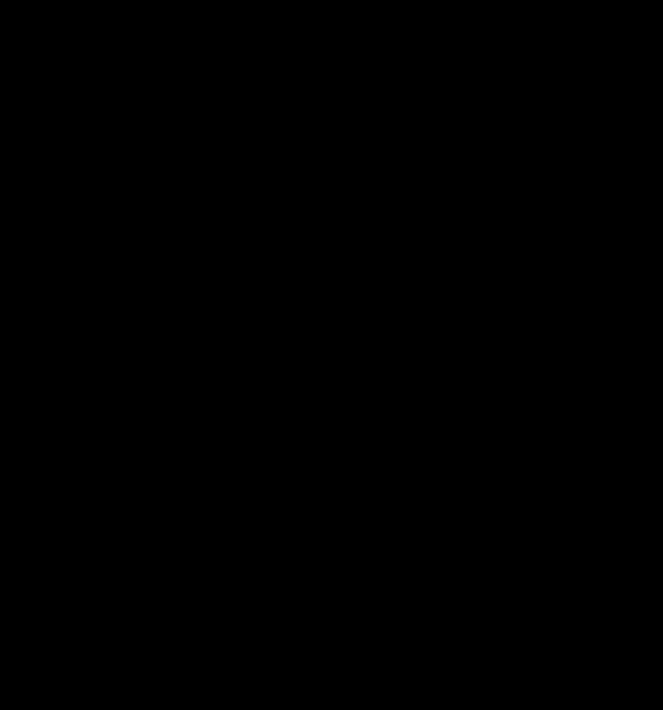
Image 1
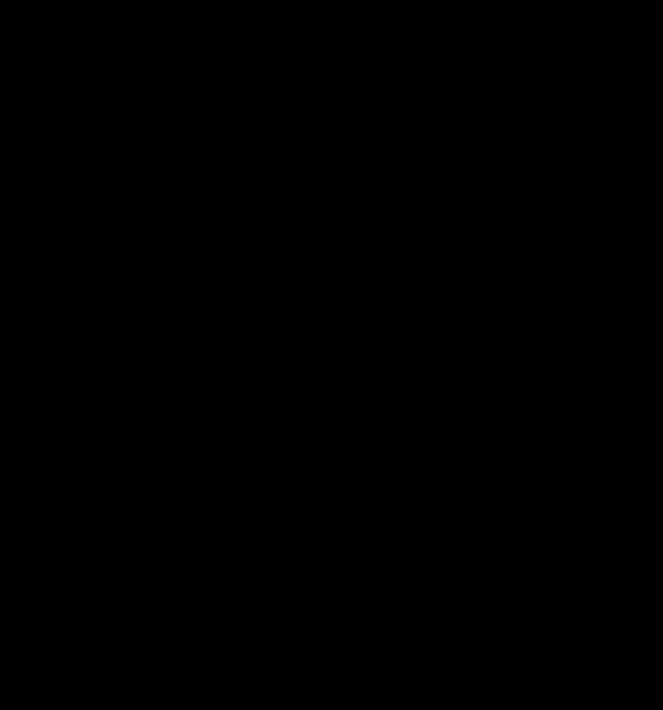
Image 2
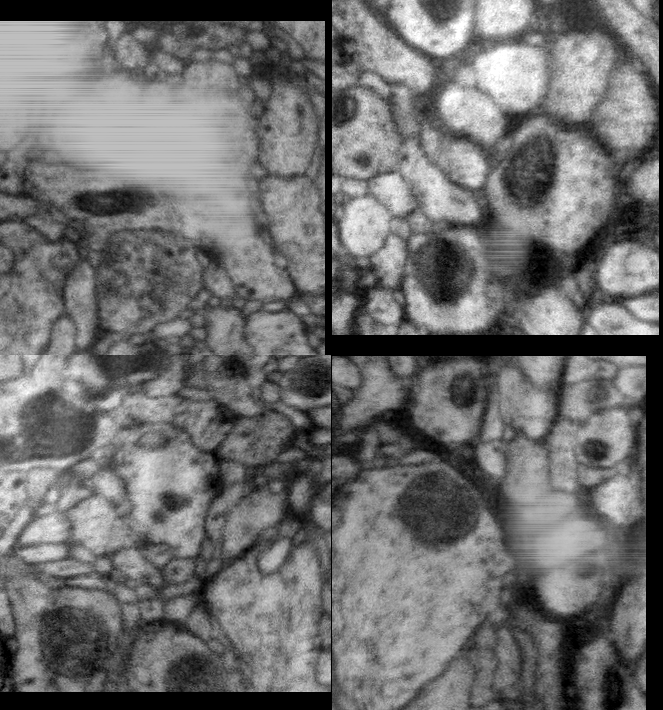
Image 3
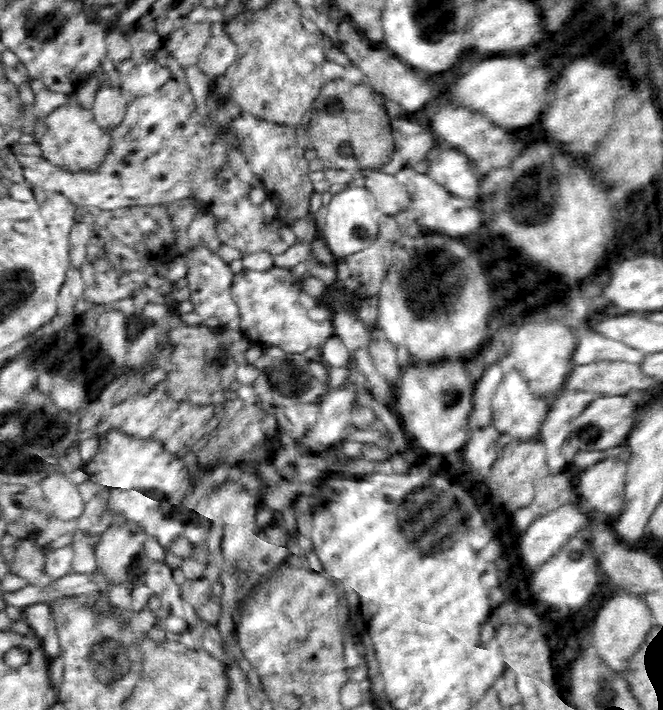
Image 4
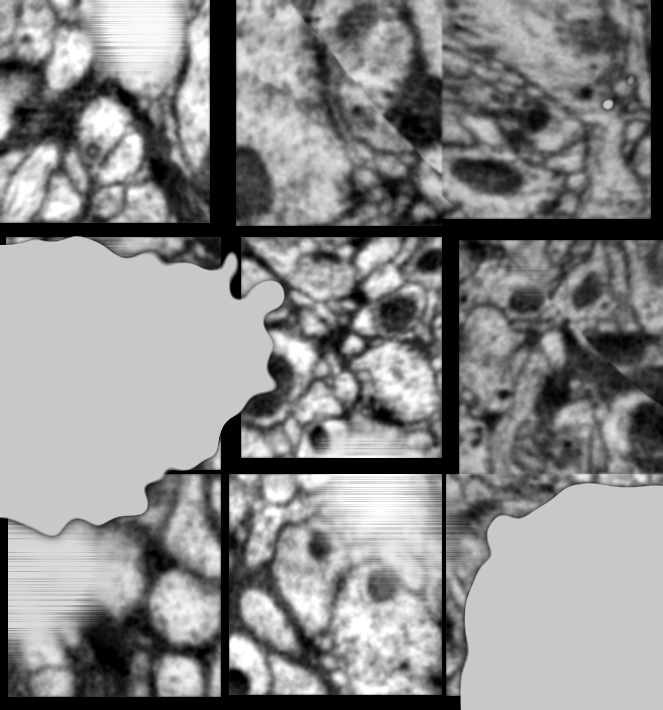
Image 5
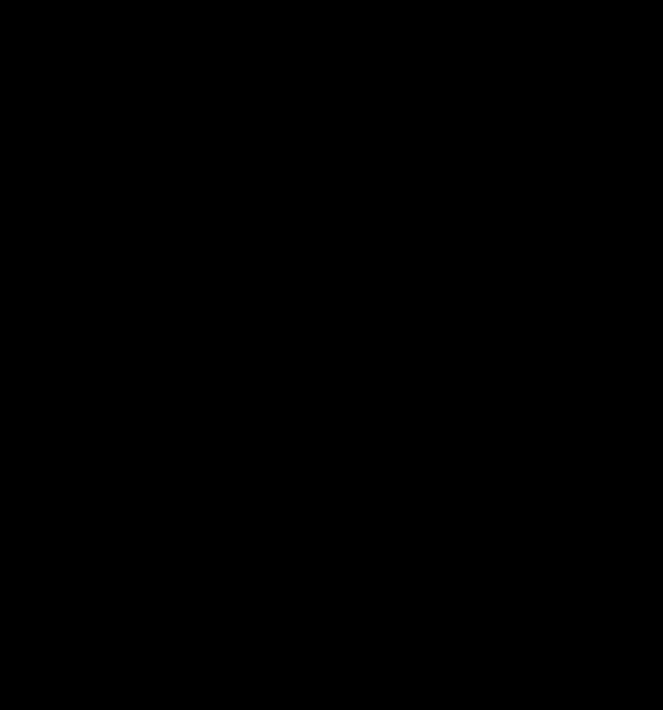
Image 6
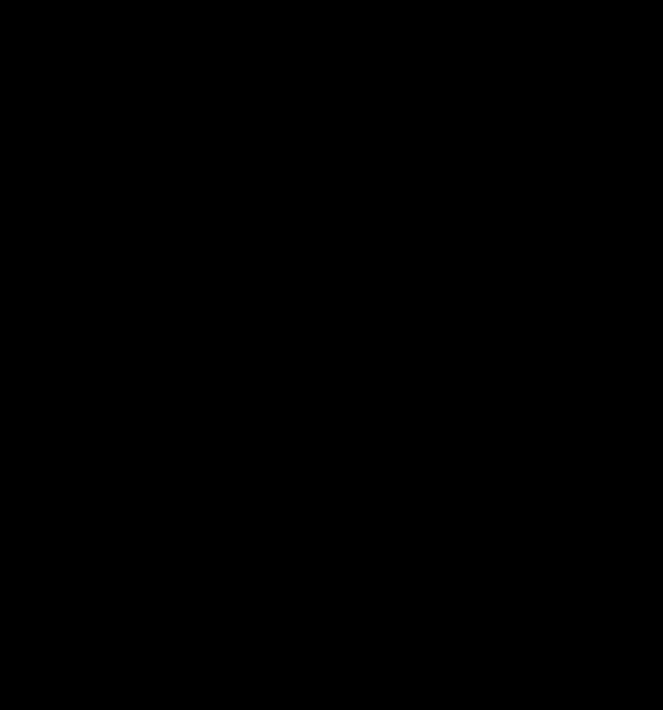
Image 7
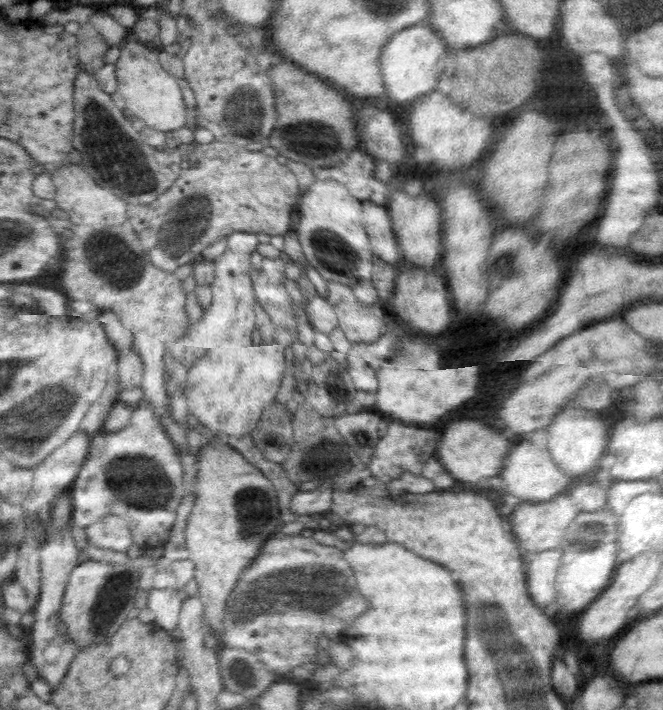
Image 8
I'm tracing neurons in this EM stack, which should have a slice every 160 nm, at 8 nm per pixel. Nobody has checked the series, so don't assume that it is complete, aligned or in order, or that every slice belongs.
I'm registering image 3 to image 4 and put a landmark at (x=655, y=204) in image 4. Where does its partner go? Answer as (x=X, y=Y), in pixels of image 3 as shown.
(x=645, y=182)

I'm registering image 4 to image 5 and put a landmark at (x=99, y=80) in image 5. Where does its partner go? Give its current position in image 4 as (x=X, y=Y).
(x=573, y=625)

